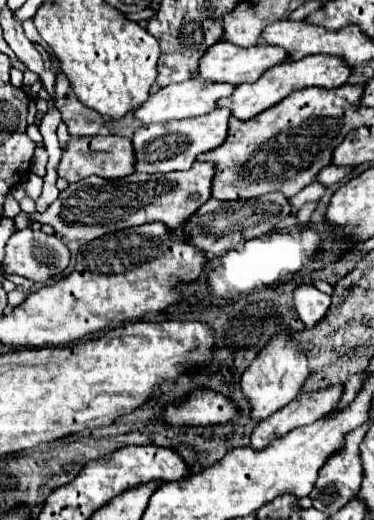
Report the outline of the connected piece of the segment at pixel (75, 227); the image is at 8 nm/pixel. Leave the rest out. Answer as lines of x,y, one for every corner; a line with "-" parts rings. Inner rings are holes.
197,161
189,171
133,173
121,179
87,177
71,183
45,213
35,213
35,221
49,223
61,239
81,243
153,221
163,221
171,229
181,229
189,217
211,199
213,175
215,163

